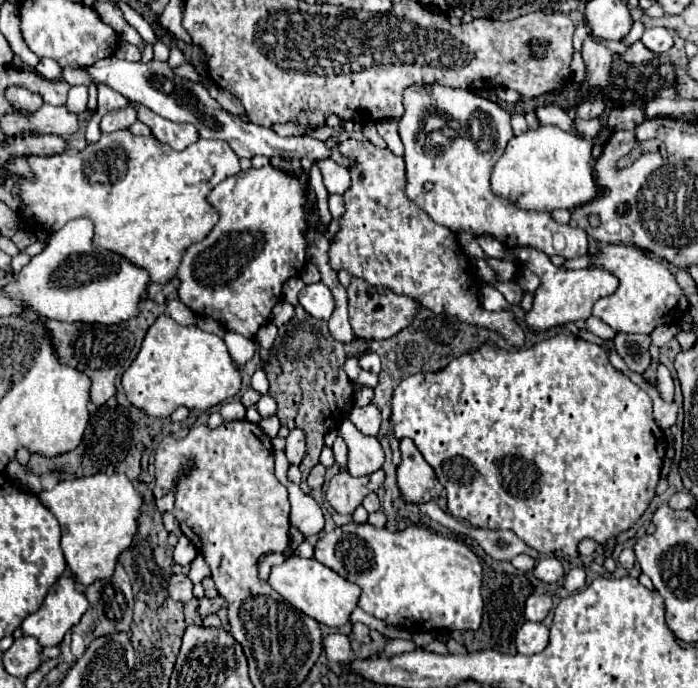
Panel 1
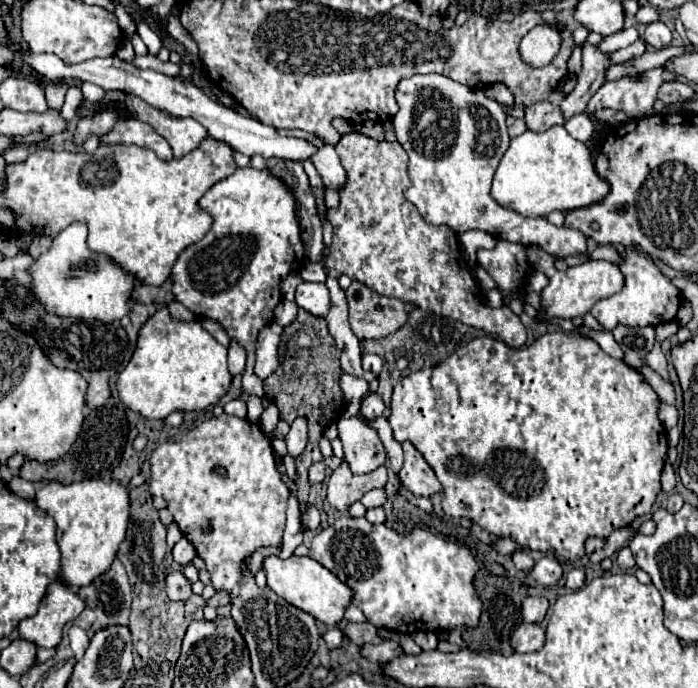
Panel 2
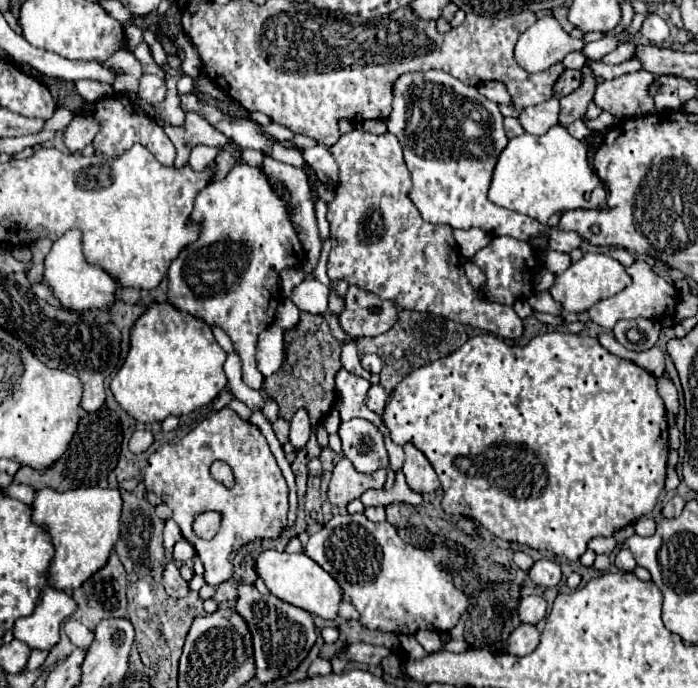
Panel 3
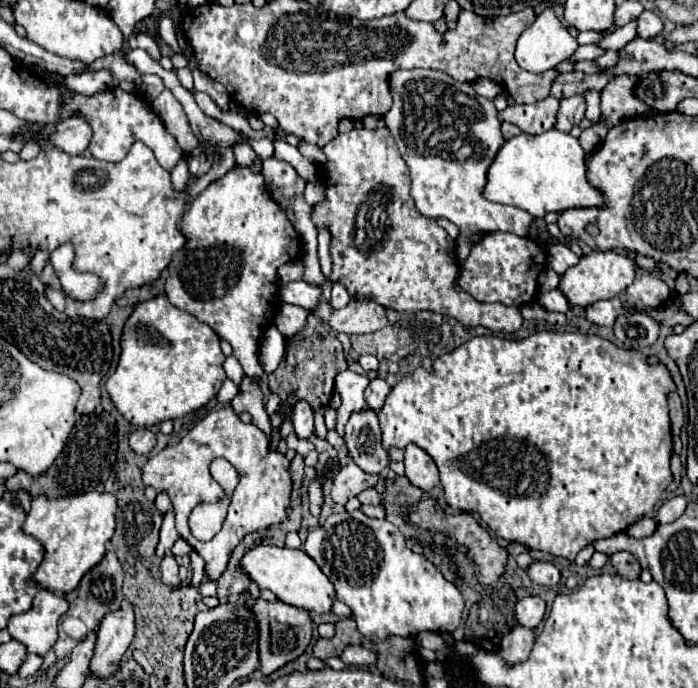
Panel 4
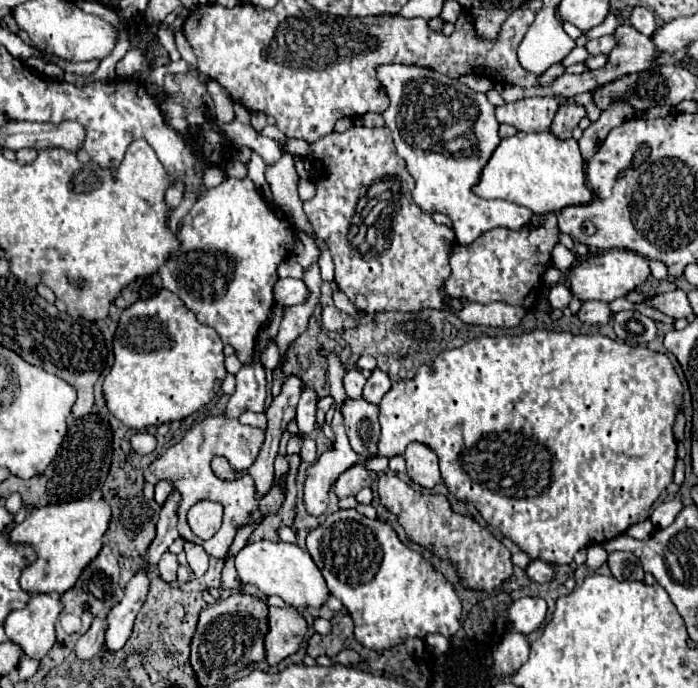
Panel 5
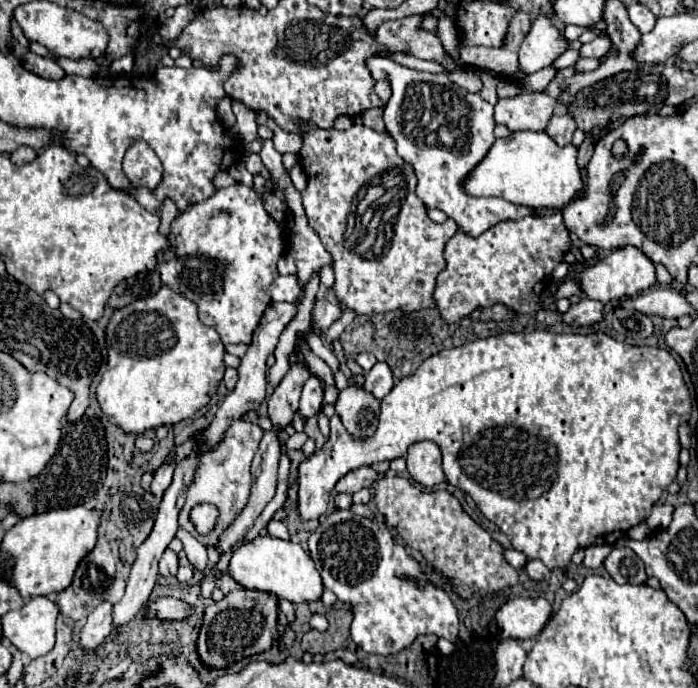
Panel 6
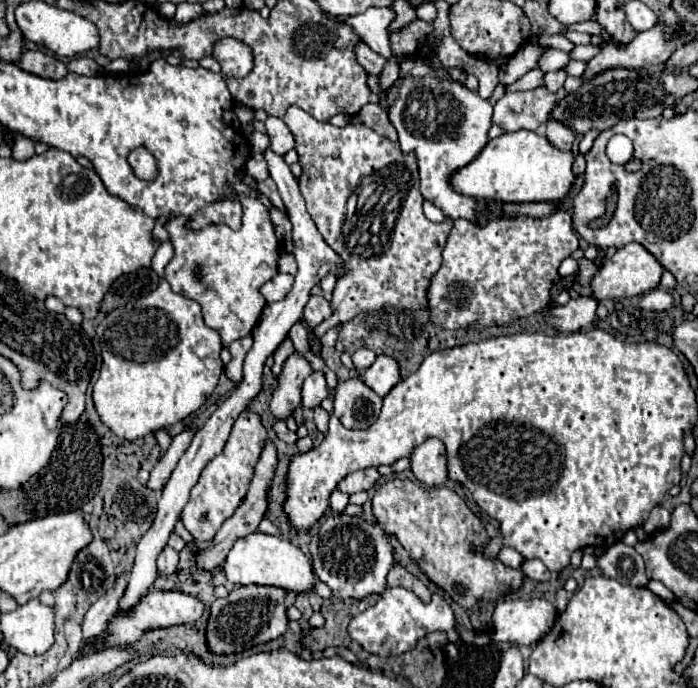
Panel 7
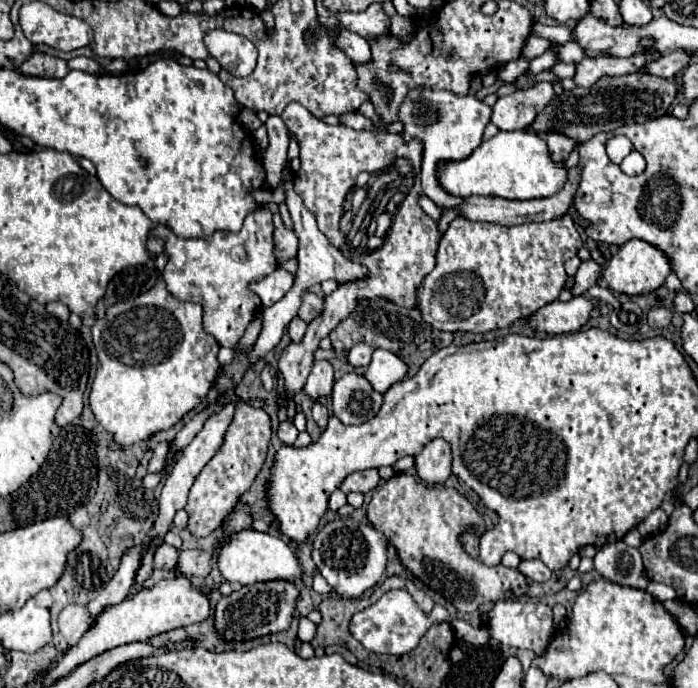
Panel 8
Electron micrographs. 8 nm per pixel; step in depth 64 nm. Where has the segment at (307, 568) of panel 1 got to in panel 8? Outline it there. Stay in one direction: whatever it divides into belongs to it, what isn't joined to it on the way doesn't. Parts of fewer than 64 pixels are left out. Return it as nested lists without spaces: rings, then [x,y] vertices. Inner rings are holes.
[[[252,528],[232,534],[224,546],[218,546],[218,570],[228,582],[254,584],[266,580],[288,580],[296,582],[302,578],[302,564],[294,552],[294,546],[284,538],[278,538],[270,532],[256,532]]]

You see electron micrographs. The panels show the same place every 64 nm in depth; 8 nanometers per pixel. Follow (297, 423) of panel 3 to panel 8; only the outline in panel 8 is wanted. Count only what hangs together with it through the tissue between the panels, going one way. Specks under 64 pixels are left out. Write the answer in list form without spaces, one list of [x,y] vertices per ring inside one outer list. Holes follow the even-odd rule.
[[[316,360],[312,366],[312,372],[308,376],[308,382],[304,386],[304,392],[316,400],[318,396],[330,396],[334,386],[334,368],[328,360]]]

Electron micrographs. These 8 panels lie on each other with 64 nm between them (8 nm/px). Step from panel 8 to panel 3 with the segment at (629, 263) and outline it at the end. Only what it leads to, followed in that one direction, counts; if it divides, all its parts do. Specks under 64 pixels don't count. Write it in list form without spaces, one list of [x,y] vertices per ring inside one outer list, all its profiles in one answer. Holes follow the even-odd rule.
[[[588,252],[588,254],[584,254],[582,260],[572,264],[564,274],[556,276],[556,284],[550,288],[550,294],[554,296],[554,300],[562,302],[564,312],[578,314],[578,312],[588,310],[592,304],[618,294],[630,282],[632,282],[632,278],[628,276],[626,266],[622,262],[614,260],[612,256],[608,256],[604,252]]]

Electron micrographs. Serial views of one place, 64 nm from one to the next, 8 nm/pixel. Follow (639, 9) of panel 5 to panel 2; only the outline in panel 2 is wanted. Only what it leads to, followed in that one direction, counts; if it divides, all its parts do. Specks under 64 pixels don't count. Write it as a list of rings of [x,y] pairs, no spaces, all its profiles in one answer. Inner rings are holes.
[[[656,20],[656,22],[650,22],[642,34],[642,40],[654,48],[664,48],[670,44],[670,28],[662,22],[662,20]]]

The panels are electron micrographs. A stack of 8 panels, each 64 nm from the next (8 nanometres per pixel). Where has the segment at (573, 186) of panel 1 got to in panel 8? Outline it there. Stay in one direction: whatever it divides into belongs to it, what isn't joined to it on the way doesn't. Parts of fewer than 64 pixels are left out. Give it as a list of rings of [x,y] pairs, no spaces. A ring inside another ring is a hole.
[[[498,132],[490,140],[482,142],[472,156],[464,160],[448,160],[448,164],[440,164],[436,176],[440,186],[460,198],[468,196],[498,196],[508,200],[532,200],[532,198],[548,198],[562,190],[566,182],[564,164],[556,164],[550,154],[546,142],[534,132]]]

